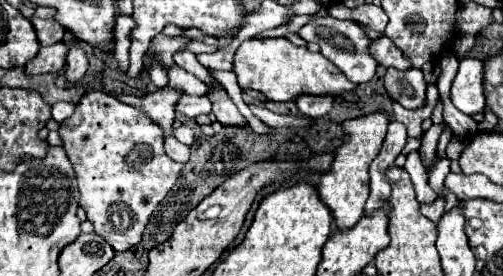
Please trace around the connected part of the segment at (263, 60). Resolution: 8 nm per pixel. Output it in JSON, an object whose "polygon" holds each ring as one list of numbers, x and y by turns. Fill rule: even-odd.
{"polygon":[[287,38,245,40,235,54,233,72,241,88,257,90,265,94,267,100,275,100,275,102,295,100,301,94,341,96,343,92,351,92,357,88,357,84,349,82,345,74,333,62,329,62,321,52,309,52,305,46,297,48]]}

